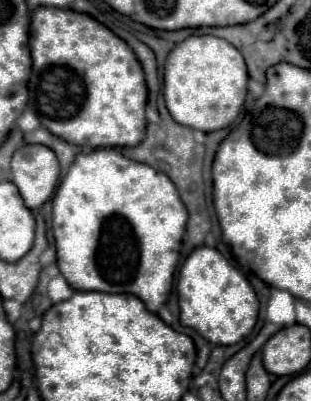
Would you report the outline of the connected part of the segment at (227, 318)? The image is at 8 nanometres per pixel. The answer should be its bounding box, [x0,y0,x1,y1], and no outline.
[177,247,259,345]

